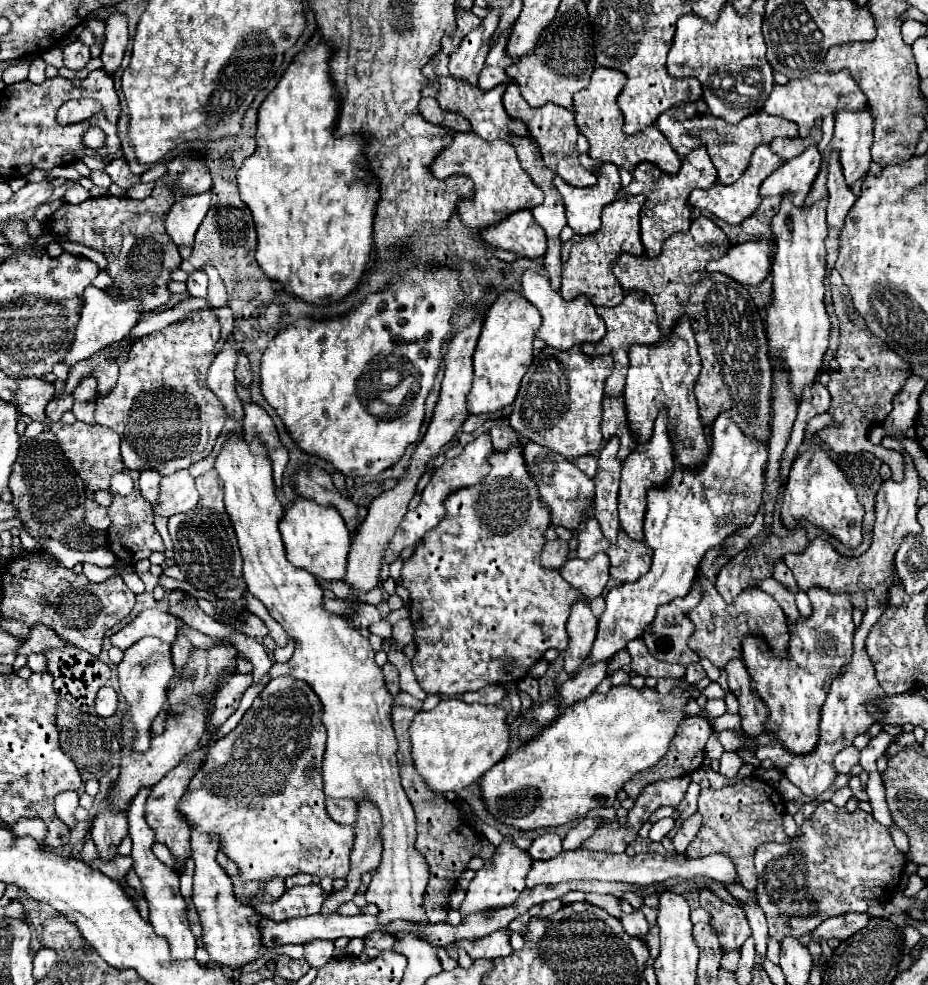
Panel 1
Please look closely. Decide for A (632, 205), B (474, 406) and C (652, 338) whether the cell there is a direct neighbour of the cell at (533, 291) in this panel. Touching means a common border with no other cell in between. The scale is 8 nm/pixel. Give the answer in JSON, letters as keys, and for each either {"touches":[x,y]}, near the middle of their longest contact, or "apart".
{"A":{"touches":[576,297]},"B":{"touches":[536,308]},"C":{"touches":[604,328]}}

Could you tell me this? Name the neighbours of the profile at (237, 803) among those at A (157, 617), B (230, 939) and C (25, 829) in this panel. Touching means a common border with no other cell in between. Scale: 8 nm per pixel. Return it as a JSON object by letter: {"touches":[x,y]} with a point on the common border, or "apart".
{"A":"apart","B":{"touches":[207,835]},"C":"apart"}

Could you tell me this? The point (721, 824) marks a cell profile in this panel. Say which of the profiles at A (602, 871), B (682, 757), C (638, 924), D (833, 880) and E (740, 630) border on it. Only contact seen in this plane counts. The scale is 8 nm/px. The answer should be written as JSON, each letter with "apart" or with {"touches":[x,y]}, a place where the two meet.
{"A":{"touches":[714,853]},"B":"apart","C":"apart","D":{"touches":[754,858]},"E":"apart"}

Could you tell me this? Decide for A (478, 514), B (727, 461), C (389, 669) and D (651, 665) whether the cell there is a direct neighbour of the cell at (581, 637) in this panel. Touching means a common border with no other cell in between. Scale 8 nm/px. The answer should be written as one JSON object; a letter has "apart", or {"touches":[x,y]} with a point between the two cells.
{"A":{"touches":[567,620]},"B":{"touches":[593,640]},"C":"apart","D":"apart"}

